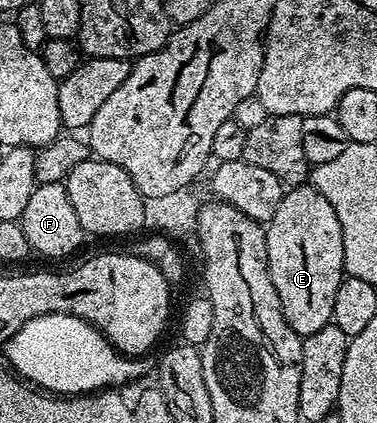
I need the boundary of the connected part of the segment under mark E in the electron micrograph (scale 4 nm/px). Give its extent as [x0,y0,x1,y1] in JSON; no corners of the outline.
[266,183,345,337]

